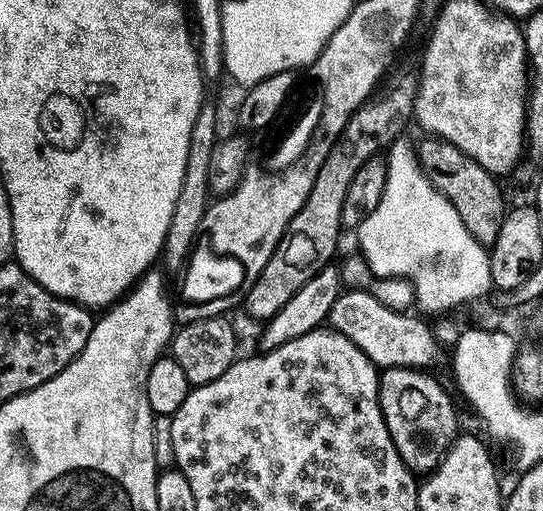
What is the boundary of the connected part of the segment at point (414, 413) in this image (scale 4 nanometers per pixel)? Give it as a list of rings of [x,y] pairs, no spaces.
[[[389,366],[380,374],[380,407],[390,440],[394,440],[394,448],[409,470],[420,476],[436,469],[458,437],[456,406],[443,384],[428,374],[411,366]]]

